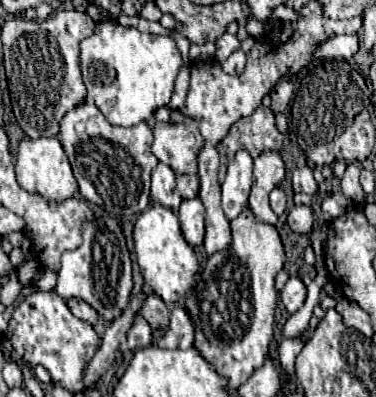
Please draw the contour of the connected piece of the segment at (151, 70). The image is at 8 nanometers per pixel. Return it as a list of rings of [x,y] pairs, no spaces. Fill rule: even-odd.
[[[99,21],[93,35],[79,43],[81,73],[87,93],[111,125],[131,127],[147,121],[157,107],[169,103],[175,77],[181,67],[181,53],[167,35],[141,33],[115,21]]]

